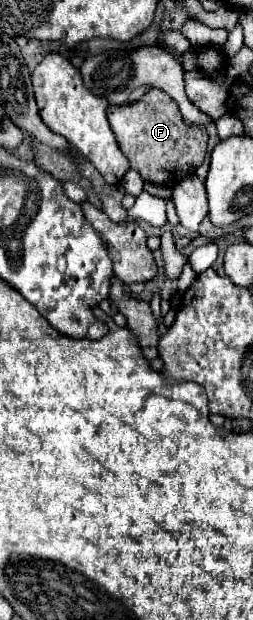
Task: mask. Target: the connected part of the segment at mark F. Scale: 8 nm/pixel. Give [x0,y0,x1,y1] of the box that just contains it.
[108,89,208,187]

